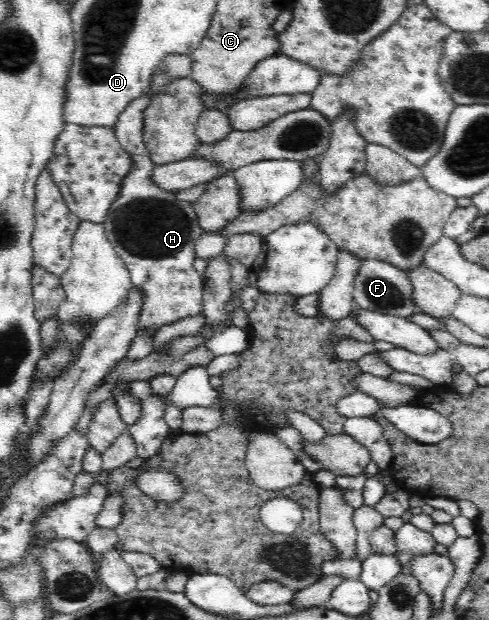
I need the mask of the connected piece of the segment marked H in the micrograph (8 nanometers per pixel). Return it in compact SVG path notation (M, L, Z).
M168 53L154 69L150 91L132 100L113 125L122 149L133 159L132 169L122 178L120 193L110 206L104 221L107 239L131 274L131 283L143 293L138 325L140 330L156 335L157 329L173 321L200 315L203 306L203 280L194 270L195 247L203 235L196 209L188 201L178 200L175 193L166 192L152 180L155 163L151 160L143 140L144 110L149 101L174 78L191 75L191 55Z

